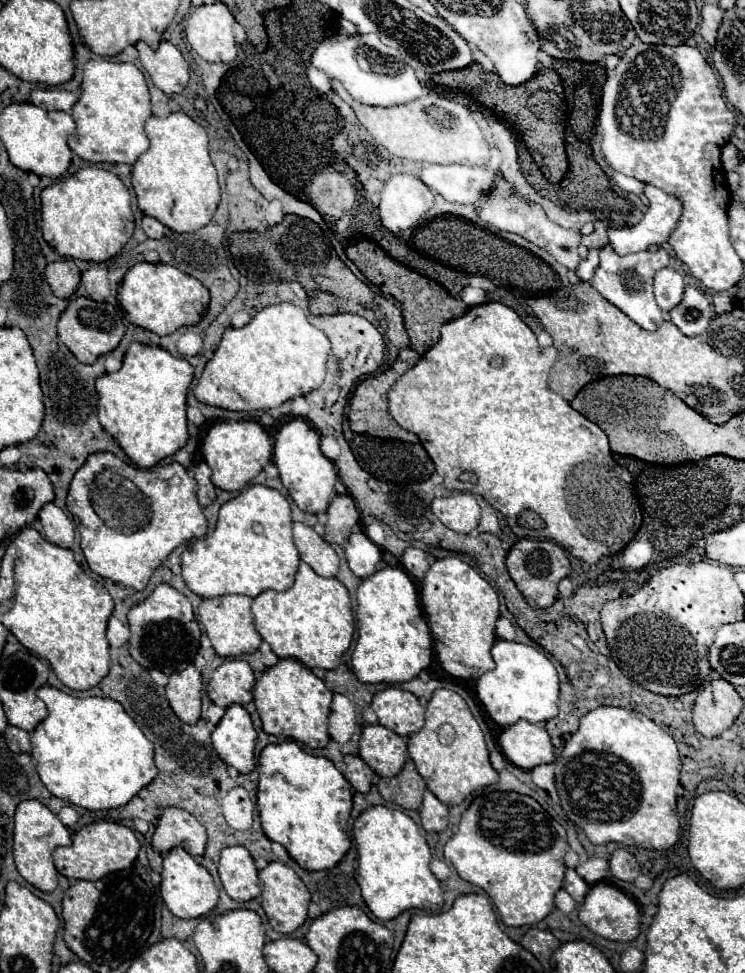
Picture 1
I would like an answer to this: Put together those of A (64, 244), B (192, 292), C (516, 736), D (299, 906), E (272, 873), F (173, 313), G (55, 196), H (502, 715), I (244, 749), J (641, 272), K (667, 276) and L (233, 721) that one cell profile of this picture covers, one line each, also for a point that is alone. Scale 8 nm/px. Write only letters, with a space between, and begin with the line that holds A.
A G
B F
C
D E
H
I L
J
K

